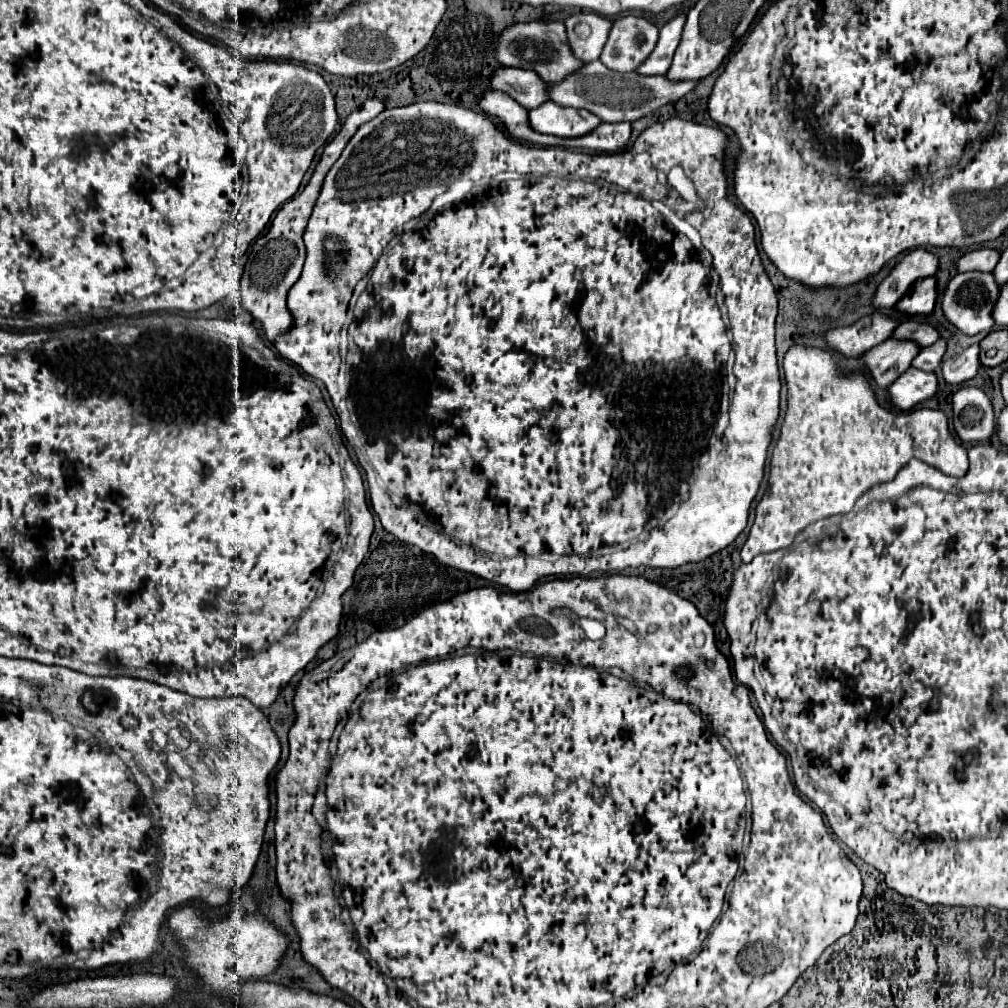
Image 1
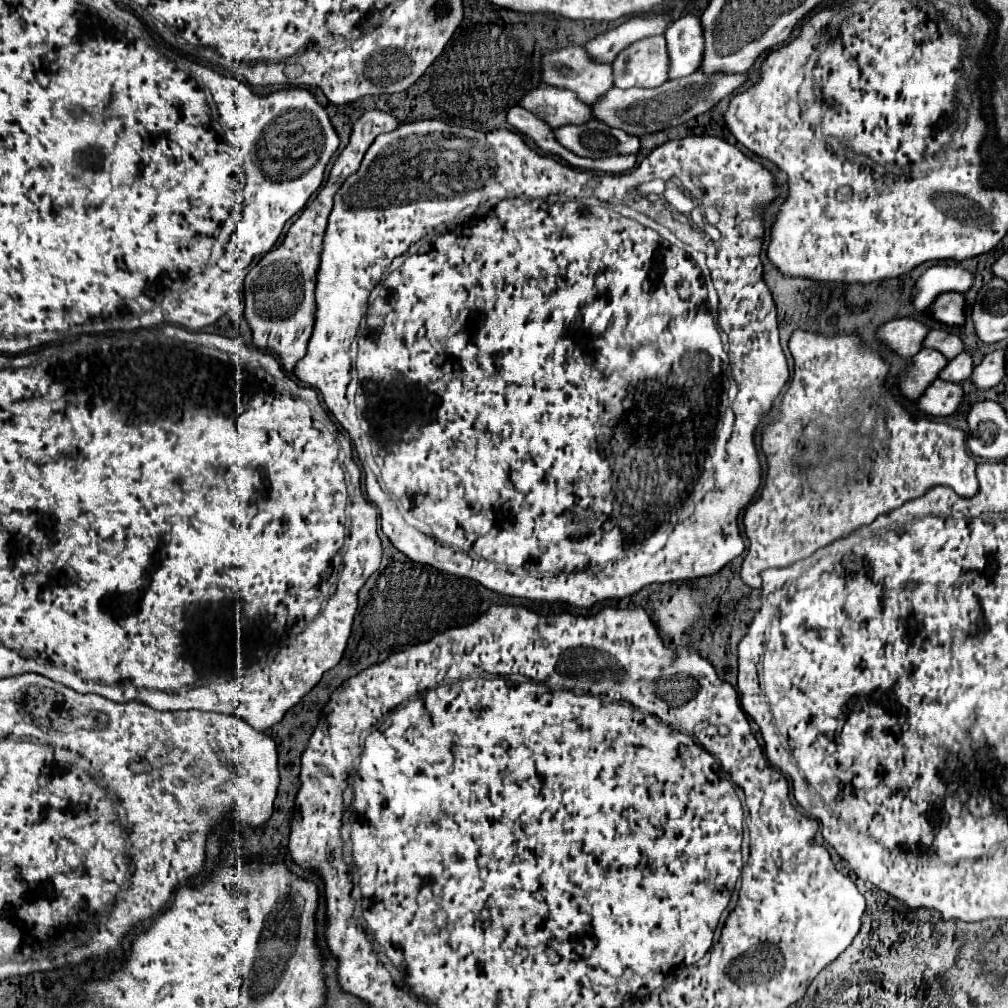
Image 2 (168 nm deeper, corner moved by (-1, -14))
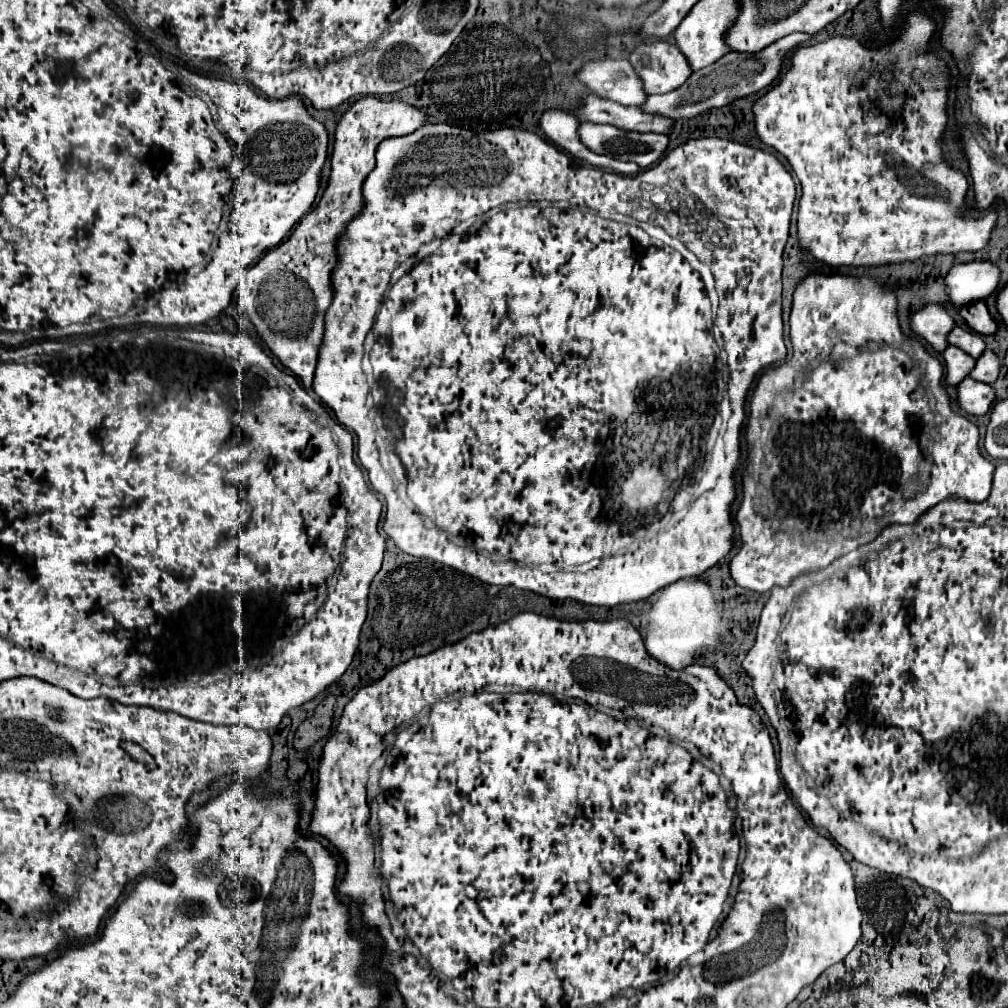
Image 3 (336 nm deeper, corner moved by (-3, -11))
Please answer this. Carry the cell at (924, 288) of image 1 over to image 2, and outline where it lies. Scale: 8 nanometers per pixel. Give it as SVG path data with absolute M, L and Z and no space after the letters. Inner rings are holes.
M944 292L934 300L934 304L928 308L930 318L936 322L948 324L948 326L962 326L964 324L964 296L958 292Z

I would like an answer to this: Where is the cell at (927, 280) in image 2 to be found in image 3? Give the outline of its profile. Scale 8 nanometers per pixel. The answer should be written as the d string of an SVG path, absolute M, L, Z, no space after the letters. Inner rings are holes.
M970 261L950 269L946 289L956 307L984 301L996 295L1000 285L1000 269L990 261Z

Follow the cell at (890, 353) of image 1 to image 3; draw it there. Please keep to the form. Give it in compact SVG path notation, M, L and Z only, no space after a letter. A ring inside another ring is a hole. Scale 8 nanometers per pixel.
M950 345L944 353L942 353L944 361L946 361L946 381L948 385L958 385L960 381L964 381L964 377L968 377L972 373L972 365L976 365L974 357L968 357L968 353L964 353L962 349Z

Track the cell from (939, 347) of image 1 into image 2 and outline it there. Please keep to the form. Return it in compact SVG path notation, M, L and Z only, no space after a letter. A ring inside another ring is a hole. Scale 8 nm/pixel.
M960 352L956 358L950 360L950 364L946 364L946 368L942 368L938 378L948 380L948 382L962 382L970 376L972 368L974 368L972 356L966 354L966 352Z

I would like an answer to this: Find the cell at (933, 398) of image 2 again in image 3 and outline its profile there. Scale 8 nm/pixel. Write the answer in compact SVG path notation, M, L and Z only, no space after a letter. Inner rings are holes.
M968 377L958 385L958 403L970 415L986 415L996 403L996 389Z

